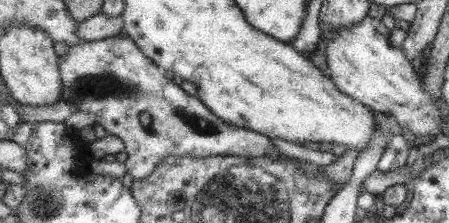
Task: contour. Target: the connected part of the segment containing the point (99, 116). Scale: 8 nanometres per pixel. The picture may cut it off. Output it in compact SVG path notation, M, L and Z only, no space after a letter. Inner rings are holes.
M109 37L108 39L101 39L96 41L82 42L76 44L68 49L68 53L60 57L61 60L61 78L62 85L64 85L64 94L61 95L61 99L64 101L69 101L74 105L77 105L77 109L80 112L91 113L96 124L101 125L107 134L116 135L118 138L122 139L125 143L125 152L127 153L127 160L124 163L126 165L126 172L130 174L134 179L144 179L153 173L154 169L157 168L158 164L161 164L167 157L170 156L198 156L198 157L210 157L210 156L238 156L238 157L251 157L251 159L256 159L258 156L274 156L276 159L288 160L299 165L299 168L302 169L307 176L326 176L330 181L334 182L339 188L342 184L345 184L346 180L349 180L349 177L352 176L353 165L357 159L356 150L346 150L340 156L337 156L337 160L328 164L326 166L314 166L309 162L298 161L292 157L286 157L278 153L276 147L274 147L268 140L266 136L256 133L254 130L246 129L245 127L238 127L235 125L230 125L225 121L222 121L221 118L216 117L207 107L205 102L201 100L200 97L192 97L182 86L181 84L176 85L172 83L172 80L168 77L164 77L163 70L160 66L157 65L153 59L150 59L138 46L137 42L133 38L129 37ZM146 111L150 113L152 117L152 124L150 126L145 126L140 123L140 113Z

